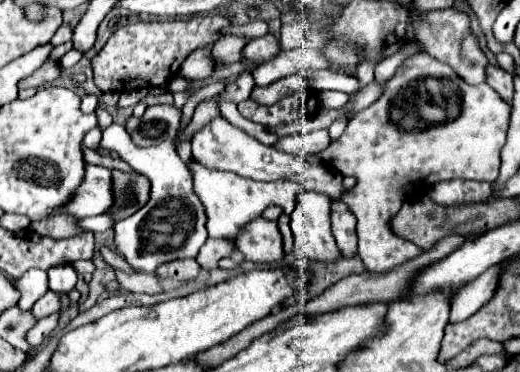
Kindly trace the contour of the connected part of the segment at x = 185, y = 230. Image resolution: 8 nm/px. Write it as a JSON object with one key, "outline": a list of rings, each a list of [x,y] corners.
{"outline":[[[207,82],[201,86],[187,100],[182,109],[181,127],[175,138],[161,142],[159,146],[151,148],[137,148],[133,140],[129,140],[129,134],[119,124],[109,124],[103,130],[101,146],[107,150],[119,152],[121,160],[125,160],[131,168],[145,174],[151,180],[151,198],[149,202],[135,212],[133,216],[117,222],[115,232],[115,244],[119,252],[125,256],[127,264],[135,272],[147,272],[153,274],[161,264],[177,258],[195,258],[203,242],[207,240],[205,232],[205,210],[201,208],[201,202],[197,200],[193,192],[193,182],[189,180],[189,170],[185,168],[185,162],[179,158],[175,150],[175,140],[183,132],[191,121],[195,108],[209,96],[217,96],[223,92],[223,82]]]}

